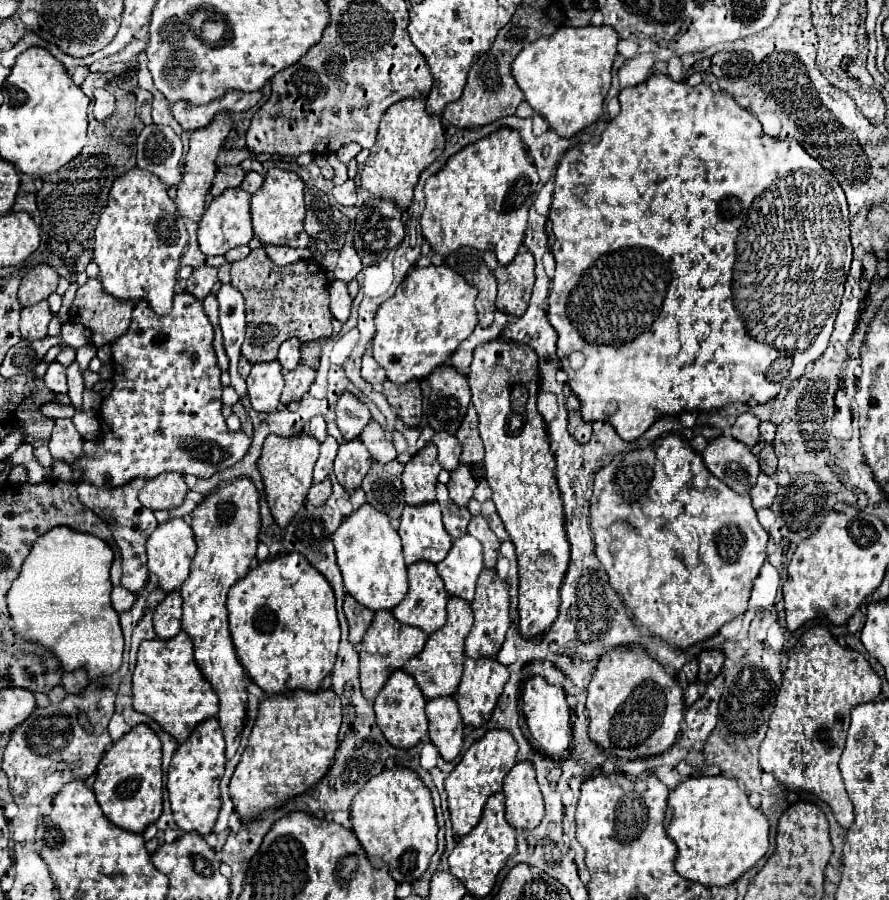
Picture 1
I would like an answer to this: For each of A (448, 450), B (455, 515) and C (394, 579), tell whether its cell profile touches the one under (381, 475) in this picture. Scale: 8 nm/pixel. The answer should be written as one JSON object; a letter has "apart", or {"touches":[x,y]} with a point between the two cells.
{"A":"apart","B":"apart","C":{"touches":[380,511]}}

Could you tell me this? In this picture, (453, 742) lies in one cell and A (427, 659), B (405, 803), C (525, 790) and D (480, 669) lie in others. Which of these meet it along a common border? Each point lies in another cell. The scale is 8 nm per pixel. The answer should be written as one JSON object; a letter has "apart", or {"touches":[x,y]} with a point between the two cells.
{"A":{"touches":[440,696]},"B":"apart","C":"apart","D":{"touches":[458,710]}}

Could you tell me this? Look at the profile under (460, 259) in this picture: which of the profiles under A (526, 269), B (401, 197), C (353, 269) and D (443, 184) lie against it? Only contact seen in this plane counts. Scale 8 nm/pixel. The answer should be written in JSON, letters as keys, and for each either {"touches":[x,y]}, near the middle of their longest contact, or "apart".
{"A":{"touches":[494,277]},"B":"apart","C":"apart","D":{"touches":[464,246]}}

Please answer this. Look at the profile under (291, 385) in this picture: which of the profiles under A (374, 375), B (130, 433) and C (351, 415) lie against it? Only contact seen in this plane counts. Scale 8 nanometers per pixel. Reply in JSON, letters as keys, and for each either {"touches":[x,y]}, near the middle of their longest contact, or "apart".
{"A":"apart","B":"apart","C":"apart"}

